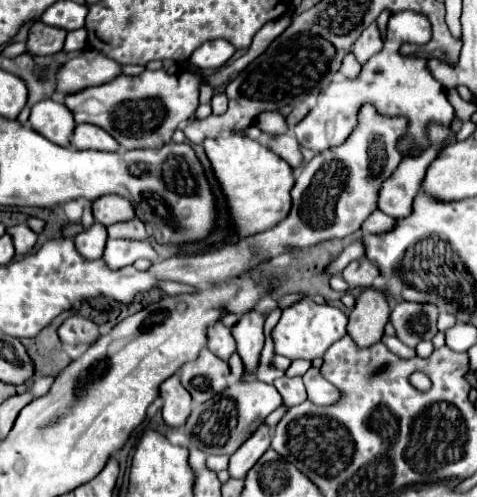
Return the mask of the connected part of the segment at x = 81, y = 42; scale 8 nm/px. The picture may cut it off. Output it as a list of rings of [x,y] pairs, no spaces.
[[[85,28],[70,31],[67,33],[63,50],[66,52],[82,51],[85,49],[85,40],[87,40]]]

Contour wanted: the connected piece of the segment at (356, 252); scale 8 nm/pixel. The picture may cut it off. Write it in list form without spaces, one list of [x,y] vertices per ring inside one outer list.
[[[361,238],[356,243],[345,248],[340,255],[334,258],[333,263],[330,263],[325,268],[325,273],[329,277],[339,275],[352,261],[358,260],[362,256],[364,256],[364,246]]]

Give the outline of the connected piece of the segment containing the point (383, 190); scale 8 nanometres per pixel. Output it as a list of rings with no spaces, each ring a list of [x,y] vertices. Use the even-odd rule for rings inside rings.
[[[455,117],[451,122],[450,133],[442,143],[428,147],[424,153],[420,153],[416,157],[406,157],[400,161],[400,165],[396,167],[392,177],[388,177],[388,181],[384,181],[384,185],[380,187],[380,201],[378,201],[380,211],[384,211],[386,215],[390,215],[394,219],[410,215],[412,199],[416,197],[418,187],[422,183],[420,179],[424,179],[424,173],[426,173],[428,165],[432,163],[432,159],[438,155],[438,151],[446,145],[455,143],[455,135],[461,125],[459,118]]]

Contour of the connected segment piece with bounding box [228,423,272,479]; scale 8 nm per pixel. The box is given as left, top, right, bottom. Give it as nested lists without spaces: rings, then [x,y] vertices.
[[[262,423],[260,429],[256,429],[256,433],[252,433],[252,437],[244,441],[244,445],[230,457],[230,467],[228,467],[230,475],[236,479],[244,479],[246,473],[252,469],[252,465],[270,447],[270,439],[272,439],[272,427]]]

